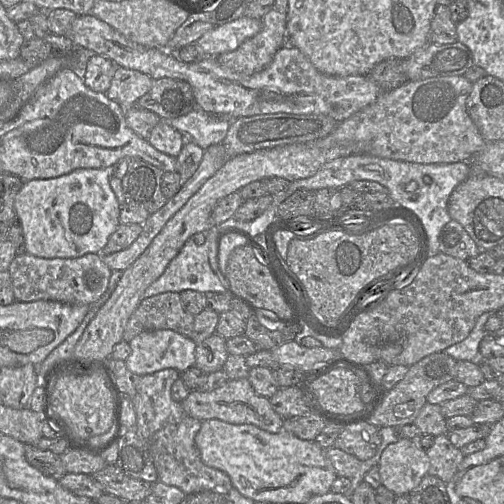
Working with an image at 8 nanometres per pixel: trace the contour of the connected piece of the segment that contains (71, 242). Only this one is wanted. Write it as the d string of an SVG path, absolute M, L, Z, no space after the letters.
M79 168L55 178L25 181L15 197L14 208L16 211L16 219L19 221L23 229L26 252L41 258L77 258L87 253L101 253L110 235L120 224L120 206L117 197L110 186L110 179L105 168Z

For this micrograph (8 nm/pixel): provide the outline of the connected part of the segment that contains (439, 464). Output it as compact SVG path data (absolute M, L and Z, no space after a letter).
M446 434L435 436L433 445L426 451L430 459L429 475L448 483L464 460L461 449L455 447Z

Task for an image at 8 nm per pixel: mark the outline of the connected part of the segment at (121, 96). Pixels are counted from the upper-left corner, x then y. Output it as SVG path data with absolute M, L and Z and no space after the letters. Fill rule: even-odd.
M116 65L106 95L123 107L131 107L137 105L138 100L152 88L153 81L147 74Z

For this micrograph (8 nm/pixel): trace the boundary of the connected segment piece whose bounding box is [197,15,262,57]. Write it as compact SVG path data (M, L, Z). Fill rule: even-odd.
M243 15L207 31L198 39L197 44L205 52L206 57L216 57L237 49L246 39L256 35L261 27L261 19Z

